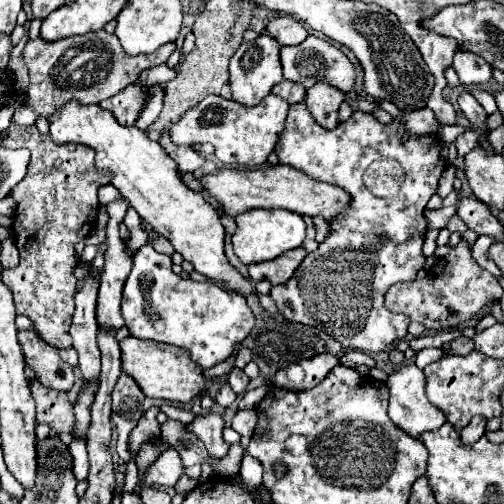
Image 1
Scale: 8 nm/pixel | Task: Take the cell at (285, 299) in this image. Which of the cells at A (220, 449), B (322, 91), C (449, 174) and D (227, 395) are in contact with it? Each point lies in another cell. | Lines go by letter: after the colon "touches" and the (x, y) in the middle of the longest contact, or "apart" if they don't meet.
A: apart
B: touches (315, 119)
C: touches (439, 178)
D: apart

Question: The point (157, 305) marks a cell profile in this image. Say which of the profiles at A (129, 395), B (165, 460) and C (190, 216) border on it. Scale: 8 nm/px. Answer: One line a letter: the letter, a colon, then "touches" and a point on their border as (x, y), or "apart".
A: apart
B: apart
C: touches (234, 292)

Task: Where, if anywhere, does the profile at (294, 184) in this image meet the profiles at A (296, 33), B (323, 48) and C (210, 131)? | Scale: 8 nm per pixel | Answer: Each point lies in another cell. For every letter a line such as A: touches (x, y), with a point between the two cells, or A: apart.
A: apart
B: apart
C: touches (242, 169)

